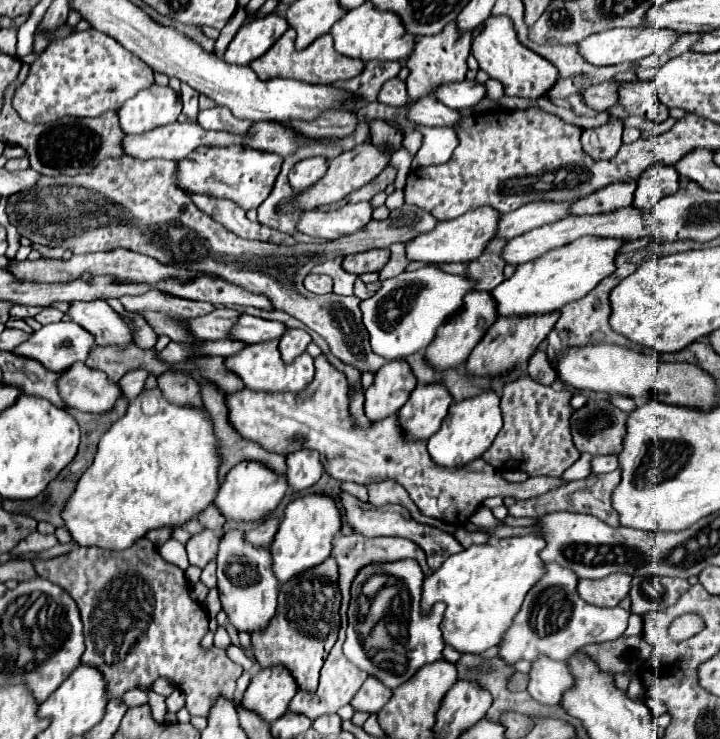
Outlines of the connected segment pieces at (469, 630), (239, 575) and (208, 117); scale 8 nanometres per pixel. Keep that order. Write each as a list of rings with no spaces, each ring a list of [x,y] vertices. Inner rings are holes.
[[[538,535],[506,537],[488,545],[474,545],[446,559],[438,571],[424,579],[422,613],[430,613],[438,601],[446,603],[440,625],[446,645],[452,645],[458,653],[482,653],[498,645],[498,637],[502,637],[502,629],[506,629],[514,613],[518,613],[522,597],[526,597],[534,581],[544,573],[544,563],[538,557],[544,545]]]
[[[230,529],[220,537],[220,551],[216,557],[216,565],[218,565],[216,569],[218,593],[220,593],[222,609],[228,615],[228,621],[238,631],[248,631],[248,633],[266,627],[276,613],[276,599],[280,587],[272,571],[270,551],[248,543],[244,531]]]
[[[212,107],[206,111],[200,111],[198,115],[198,123],[204,129],[212,129],[212,131],[226,131],[226,133],[234,133],[234,135],[248,135],[252,123],[234,117],[226,107]]]

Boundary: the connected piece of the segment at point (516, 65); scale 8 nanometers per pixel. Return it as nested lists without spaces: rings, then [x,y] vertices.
[[[488,17],[484,23],[484,31],[472,41],[472,55],[478,61],[478,67],[488,73],[490,79],[496,79],[504,85],[504,95],[508,97],[524,97],[524,99],[540,99],[556,85],[558,69],[538,57],[524,45],[518,45],[512,21],[508,17]]]

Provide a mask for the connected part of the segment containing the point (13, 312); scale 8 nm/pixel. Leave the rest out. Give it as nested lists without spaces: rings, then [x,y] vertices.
[[[14,305],[10,311],[10,317],[15,318],[26,318],[26,317],[34,317],[40,311],[42,311],[43,307],[32,307],[32,306],[24,306],[24,305]]]

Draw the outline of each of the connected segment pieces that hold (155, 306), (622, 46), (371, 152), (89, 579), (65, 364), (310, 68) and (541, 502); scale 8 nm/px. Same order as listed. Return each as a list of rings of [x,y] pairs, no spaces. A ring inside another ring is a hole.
[[[144,293],[142,297],[122,297],[124,309],[130,313],[140,313],[146,321],[158,329],[160,335],[168,335],[172,341],[194,341],[182,333],[182,325],[170,321],[172,315],[178,315],[178,321],[186,317],[198,317],[214,311],[216,307],[200,301],[186,301],[180,297],[162,297],[160,293]]]
[[[634,27],[634,29],[610,29],[610,31],[602,31],[602,33],[594,33],[586,39],[582,39],[576,47],[580,57],[584,57],[584,61],[588,61],[590,65],[618,65],[624,61],[638,61],[646,55],[652,53],[664,53],[674,41],[678,39],[678,33],[668,31],[668,29],[642,29],[642,27]]]
[[[362,143],[350,151],[340,153],[336,159],[330,161],[326,175],[316,185],[306,189],[306,193],[300,193],[298,197],[294,197],[294,207],[298,207],[302,211],[302,209],[316,209],[318,205],[324,205],[324,203],[340,201],[348,193],[352,193],[352,191],[364,187],[366,183],[370,183],[372,179],[376,179],[382,173],[382,169],[390,163],[390,155],[392,155],[390,147],[380,149],[374,143]]]
[[[140,539],[130,549],[118,553],[76,547],[48,561],[32,559],[32,565],[40,577],[60,585],[76,601],[84,623],[86,643],[82,663],[90,663],[104,673],[108,681],[108,699],[122,697],[130,689],[148,689],[160,677],[170,679],[180,687],[180,691],[186,695],[186,709],[190,715],[208,717],[212,705],[220,697],[234,697],[236,679],[242,675],[242,667],[234,663],[222,649],[210,647],[208,651],[204,651],[200,647],[200,639],[206,635],[208,629],[208,615],[196,601],[190,599],[184,573],[172,563],[164,561],[158,549],[148,539]]]
[[[52,323],[52,325],[44,325],[40,331],[34,331],[24,343],[20,343],[12,353],[18,357],[26,357],[26,359],[34,359],[38,363],[42,363],[48,371],[52,373],[64,373],[68,371],[74,363],[78,361],[86,361],[90,347],[94,345],[94,337],[90,337],[90,333],[86,333],[78,323]]]
[[[288,29],[258,61],[252,61],[250,63],[250,67],[254,69],[254,73],[260,79],[288,77],[288,79],[298,79],[298,81],[304,81],[304,83],[314,83],[314,85],[330,85],[330,83],[340,81],[340,79],[352,79],[352,77],[360,75],[362,69],[364,69],[364,61],[350,59],[350,57],[342,57],[334,49],[332,35],[330,33],[318,37],[318,41],[314,41],[312,45],[308,45],[302,51],[298,51],[294,47],[294,39],[296,39],[294,29]]]
[[[612,471],[612,473],[606,473],[602,477],[594,477],[594,475],[588,475],[586,479],[582,481],[574,481],[574,483],[566,483],[566,485],[560,485],[540,497],[534,497],[534,499],[526,499],[526,501],[516,501],[510,509],[508,509],[508,515],[512,517],[542,517],[544,513],[550,513],[550,511],[574,511],[574,513],[590,513],[594,517],[598,517],[600,521],[616,527],[618,525],[618,513],[614,513],[612,505],[610,505],[610,495],[614,491],[614,487],[618,485],[620,481],[620,471]]]

